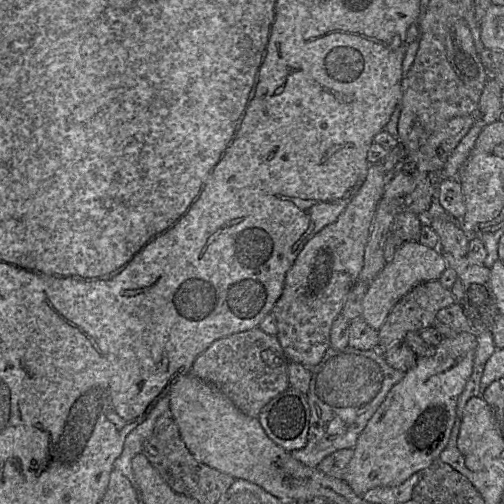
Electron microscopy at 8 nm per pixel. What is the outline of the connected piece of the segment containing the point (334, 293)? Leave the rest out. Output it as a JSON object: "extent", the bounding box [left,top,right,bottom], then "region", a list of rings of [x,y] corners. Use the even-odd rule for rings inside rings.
{"extent":[272,163,387,369],"region":[[[380,163],[369,166],[363,185],[337,220],[316,233],[286,274],[280,298],[272,308],[277,321],[276,337],[289,362],[311,369],[330,346],[330,331],[364,265],[365,248],[376,209],[383,198],[387,173]]]}

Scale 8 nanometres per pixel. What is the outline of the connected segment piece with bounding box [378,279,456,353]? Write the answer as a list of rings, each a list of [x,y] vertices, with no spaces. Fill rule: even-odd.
[[[439,279],[417,284],[394,305],[378,331],[378,350],[383,353],[393,343],[404,340],[408,332],[433,327],[438,311],[453,303],[456,301],[451,290],[445,288]]]

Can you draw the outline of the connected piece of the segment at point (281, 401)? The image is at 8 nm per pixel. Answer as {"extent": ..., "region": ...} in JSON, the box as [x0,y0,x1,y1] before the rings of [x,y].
{"extent":[257,387,310,452],"region":[[[289,387],[257,416],[268,437],[288,452],[307,444],[310,408],[307,395]]]}

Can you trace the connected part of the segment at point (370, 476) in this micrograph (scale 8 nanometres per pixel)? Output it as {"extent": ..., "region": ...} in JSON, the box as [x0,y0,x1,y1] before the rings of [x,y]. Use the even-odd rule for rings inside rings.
{"extent":[343,332,477,495],"region":[[[462,332],[452,338],[443,338],[436,346],[434,355],[418,356],[415,366],[405,372],[403,379],[392,387],[360,433],[343,477],[357,495],[364,495],[368,490],[377,487],[398,486],[414,473],[427,469],[438,460],[450,439],[457,401],[472,373],[476,349],[477,334]]]}

